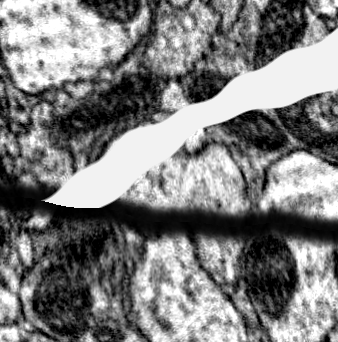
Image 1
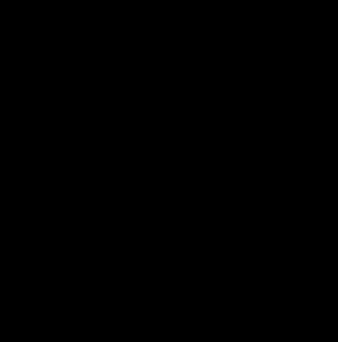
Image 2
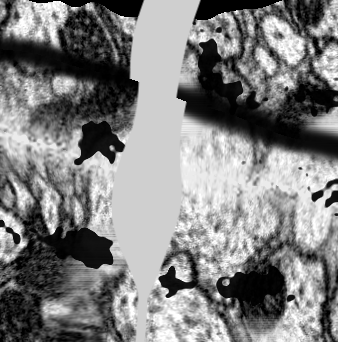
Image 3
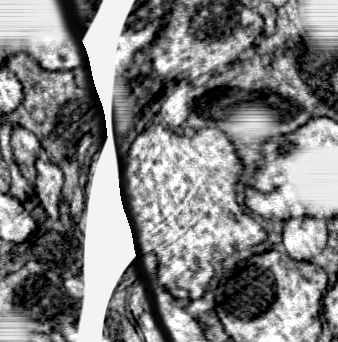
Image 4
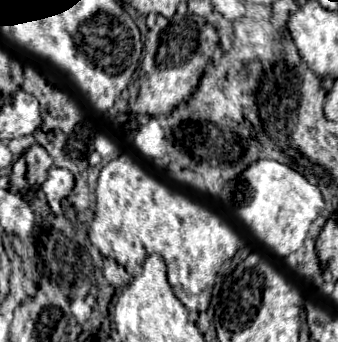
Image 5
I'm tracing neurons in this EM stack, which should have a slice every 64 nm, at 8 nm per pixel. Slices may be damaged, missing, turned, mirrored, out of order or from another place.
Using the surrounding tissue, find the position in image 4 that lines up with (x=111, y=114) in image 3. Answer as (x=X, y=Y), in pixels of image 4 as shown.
(x=140, y=118)

